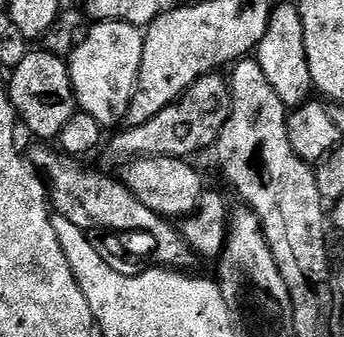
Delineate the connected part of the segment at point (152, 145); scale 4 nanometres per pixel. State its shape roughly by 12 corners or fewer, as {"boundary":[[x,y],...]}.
{"boundary":[[207,74],[154,120],[107,143],[116,158],[191,159],[215,147],[232,107]]}

